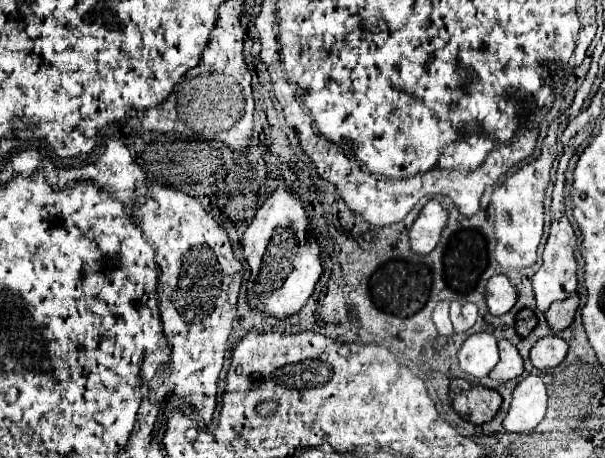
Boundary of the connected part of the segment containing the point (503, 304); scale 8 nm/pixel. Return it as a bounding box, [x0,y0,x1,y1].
[485,274,517,316]

